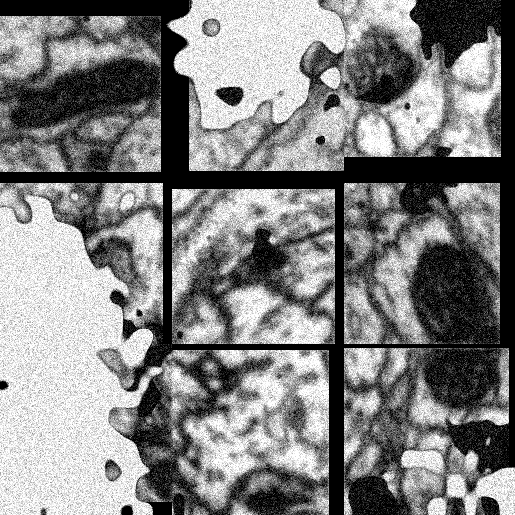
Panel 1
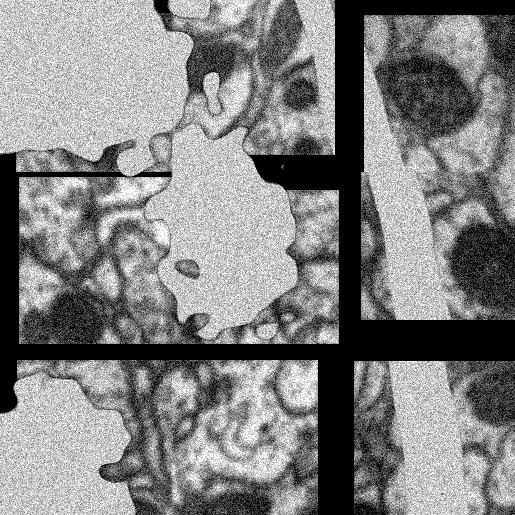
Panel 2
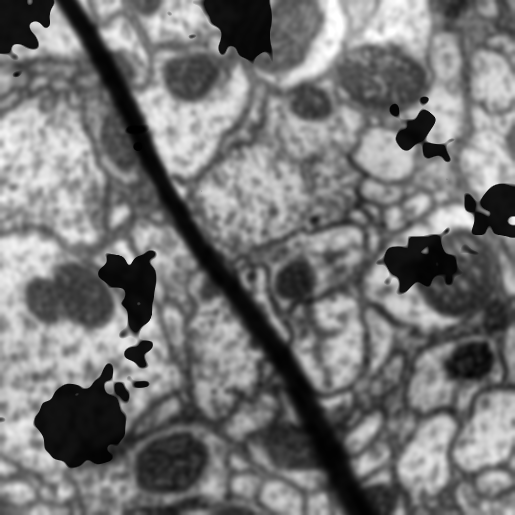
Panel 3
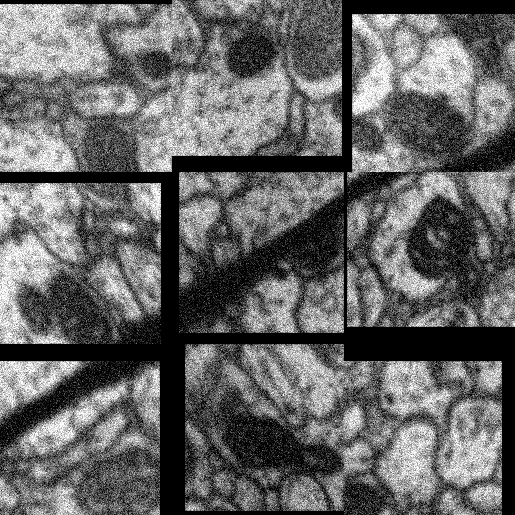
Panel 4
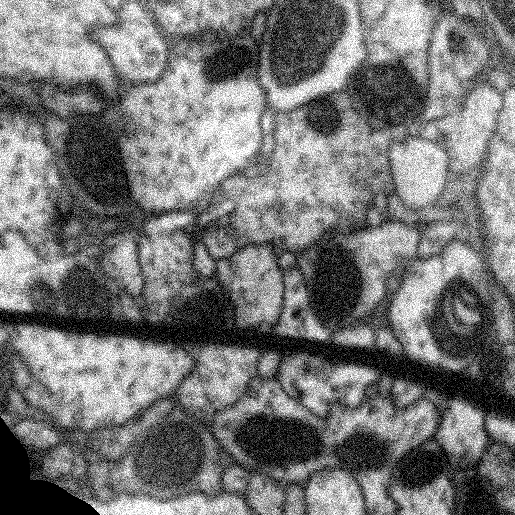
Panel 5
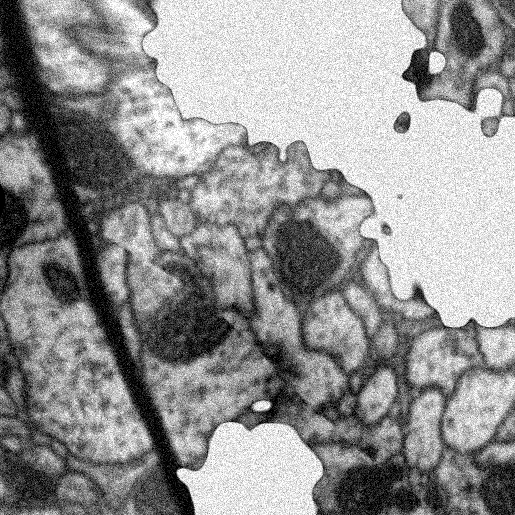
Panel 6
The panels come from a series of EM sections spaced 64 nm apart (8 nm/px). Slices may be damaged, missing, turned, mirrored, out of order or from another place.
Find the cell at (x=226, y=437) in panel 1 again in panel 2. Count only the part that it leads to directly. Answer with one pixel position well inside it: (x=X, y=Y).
(x=248, y=367)

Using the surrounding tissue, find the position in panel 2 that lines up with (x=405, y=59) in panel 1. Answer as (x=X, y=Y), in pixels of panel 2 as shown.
(x=459, y=96)

